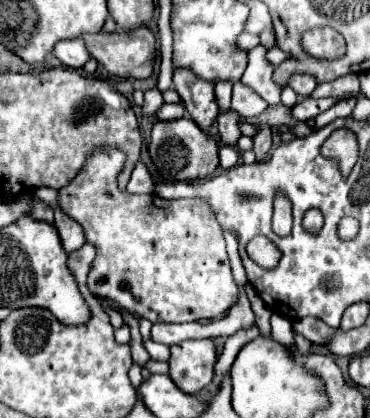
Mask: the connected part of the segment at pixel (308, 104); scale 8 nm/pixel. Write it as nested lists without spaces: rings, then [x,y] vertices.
[[[302,98],[294,108],[292,108],[292,116],[296,120],[312,120],[316,118],[320,112],[324,112],[326,108],[330,108],[336,100],[334,98],[322,98],[322,100],[314,100],[314,98]]]

